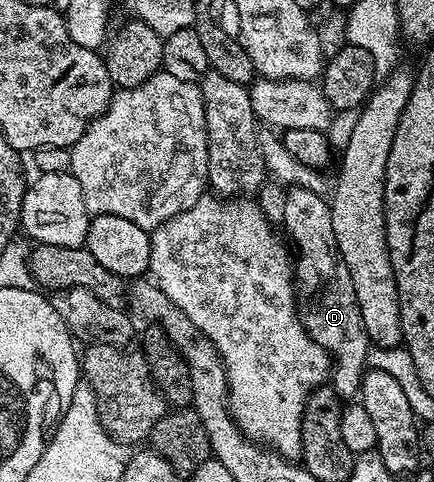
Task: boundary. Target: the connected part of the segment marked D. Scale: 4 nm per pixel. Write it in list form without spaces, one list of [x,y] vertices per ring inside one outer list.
[[[292,188],[286,194],[286,214],[283,222],[283,229],[288,229],[287,237],[294,247],[294,286],[298,291],[298,317],[304,326],[304,331],[312,337],[312,341],[322,344],[322,348],[327,350],[332,359],[332,369],[330,371],[330,385],[335,390],[336,395],[341,400],[352,400],[360,393],[360,379],[363,378],[368,366],[368,352],[370,343],[366,336],[366,324],[362,324],[362,312],[358,308],[358,300],[354,296],[354,280],[350,280],[350,268],[346,268],[346,260],[342,260],[342,252],[338,252],[338,240],[334,240],[334,224],[332,223],[332,208],[329,199],[323,193],[316,193],[312,190]]]

